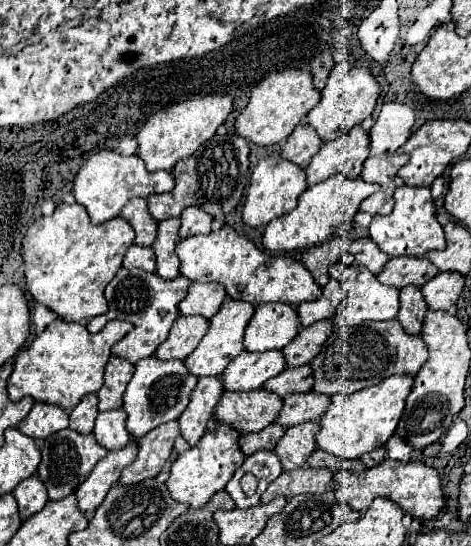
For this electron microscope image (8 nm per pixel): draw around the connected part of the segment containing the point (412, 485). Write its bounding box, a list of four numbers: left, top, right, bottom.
[335,459,445,519]

